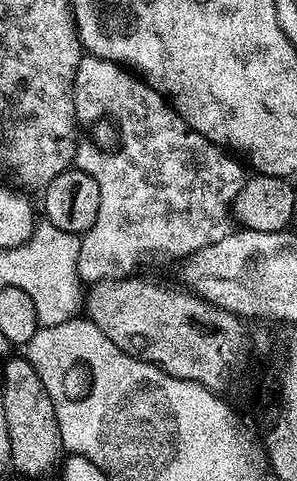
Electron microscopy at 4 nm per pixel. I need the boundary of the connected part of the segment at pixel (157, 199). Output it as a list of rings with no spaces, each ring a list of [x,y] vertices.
[[[84,56],[81,57],[78,64],[78,72],[74,80],[74,104],[76,105],[77,123],[100,122],[103,118],[109,118],[116,125],[117,132],[120,133],[120,147],[116,151],[99,150],[94,143],[84,141],[81,141],[76,148],[75,169],[86,172],[86,176],[94,176],[94,181],[98,183],[98,220],[94,220],[91,228],[80,238],[78,276],[81,283],[88,284],[88,282],[92,282],[90,284],[99,284],[102,282],[117,282],[120,278],[131,278],[139,271],[136,270],[139,266],[144,266],[147,262],[160,262],[163,258],[190,257],[189,259],[191,259],[193,256],[199,255],[201,251],[207,250],[216,242],[222,241],[228,234],[233,232],[234,207],[236,197],[244,190],[244,183],[246,181],[245,167],[229,151],[225,150],[223,146],[215,146],[213,142],[206,140],[206,136],[194,132],[194,128],[190,128],[190,124],[186,124],[186,120],[182,120],[182,116],[178,116],[178,112],[169,104],[168,99],[161,96],[153,86],[148,85],[143,78],[129,72],[125,67],[117,63],[106,62],[101,58]]]

